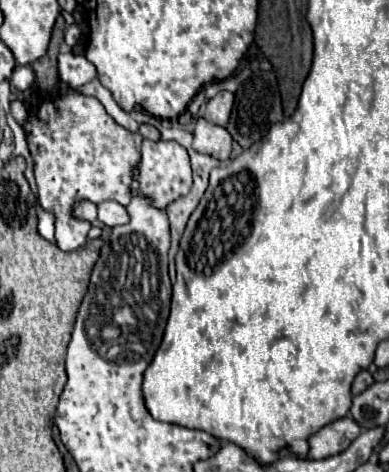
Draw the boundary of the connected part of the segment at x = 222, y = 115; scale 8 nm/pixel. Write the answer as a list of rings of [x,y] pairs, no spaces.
[[[219,92],[215,98],[211,98],[207,102],[203,118],[217,124],[217,126],[225,126],[225,122],[229,122],[231,108],[233,108],[233,94],[231,92]]]

